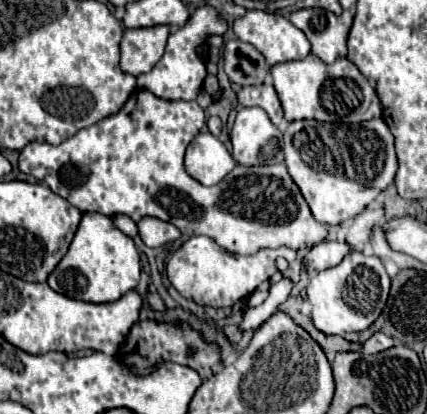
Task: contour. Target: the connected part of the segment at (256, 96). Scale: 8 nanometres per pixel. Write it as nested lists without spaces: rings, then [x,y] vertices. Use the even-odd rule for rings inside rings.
[[[271,84],[241,88],[237,92],[237,104],[239,106],[259,106],[259,108],[263,108],[273,124],[279,124],[283,120],[283,108],[281,108],[279,98],[275,94],[275,88]]]

